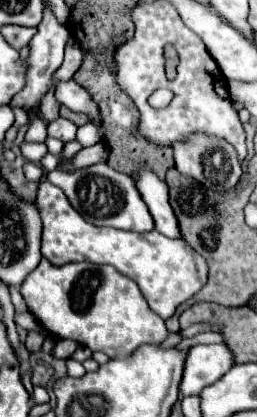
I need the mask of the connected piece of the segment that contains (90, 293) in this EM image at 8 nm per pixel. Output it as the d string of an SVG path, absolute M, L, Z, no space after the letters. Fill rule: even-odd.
M42 258L22 288L28 310L48 334L70 338L110 358L130 356L142 344L160 344L168 336L164 320L148 308L144 296L138 294L136 282L118 274L112 266L78 262L58 268Z

